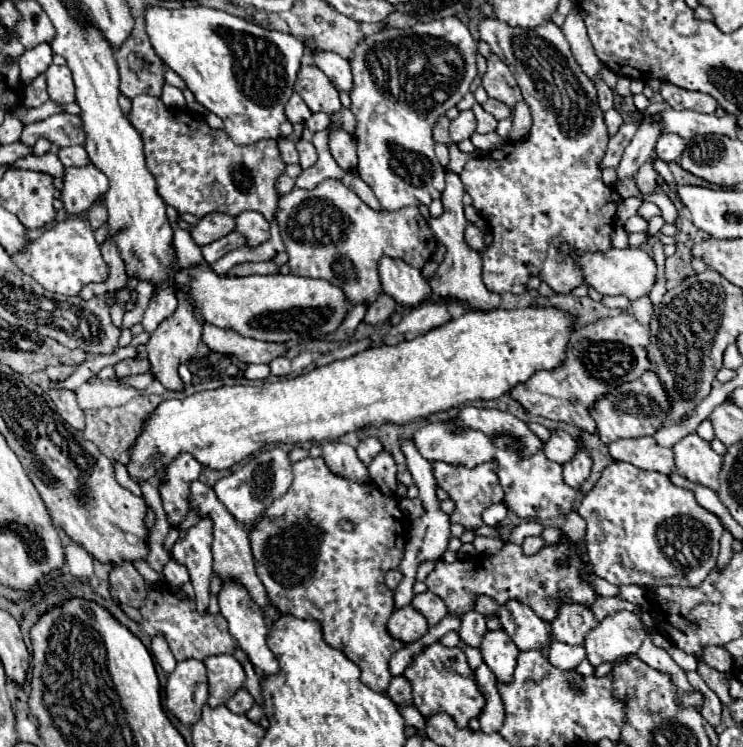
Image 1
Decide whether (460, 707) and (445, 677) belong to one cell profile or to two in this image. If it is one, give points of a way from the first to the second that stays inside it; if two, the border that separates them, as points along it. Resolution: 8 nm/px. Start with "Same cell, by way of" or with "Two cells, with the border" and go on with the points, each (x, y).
Same cell, by way of (456, 690)

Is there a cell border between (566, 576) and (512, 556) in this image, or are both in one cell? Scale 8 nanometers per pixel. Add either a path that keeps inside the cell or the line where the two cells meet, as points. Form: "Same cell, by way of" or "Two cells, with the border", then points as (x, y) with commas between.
Same cell, by way of (540, 567)

